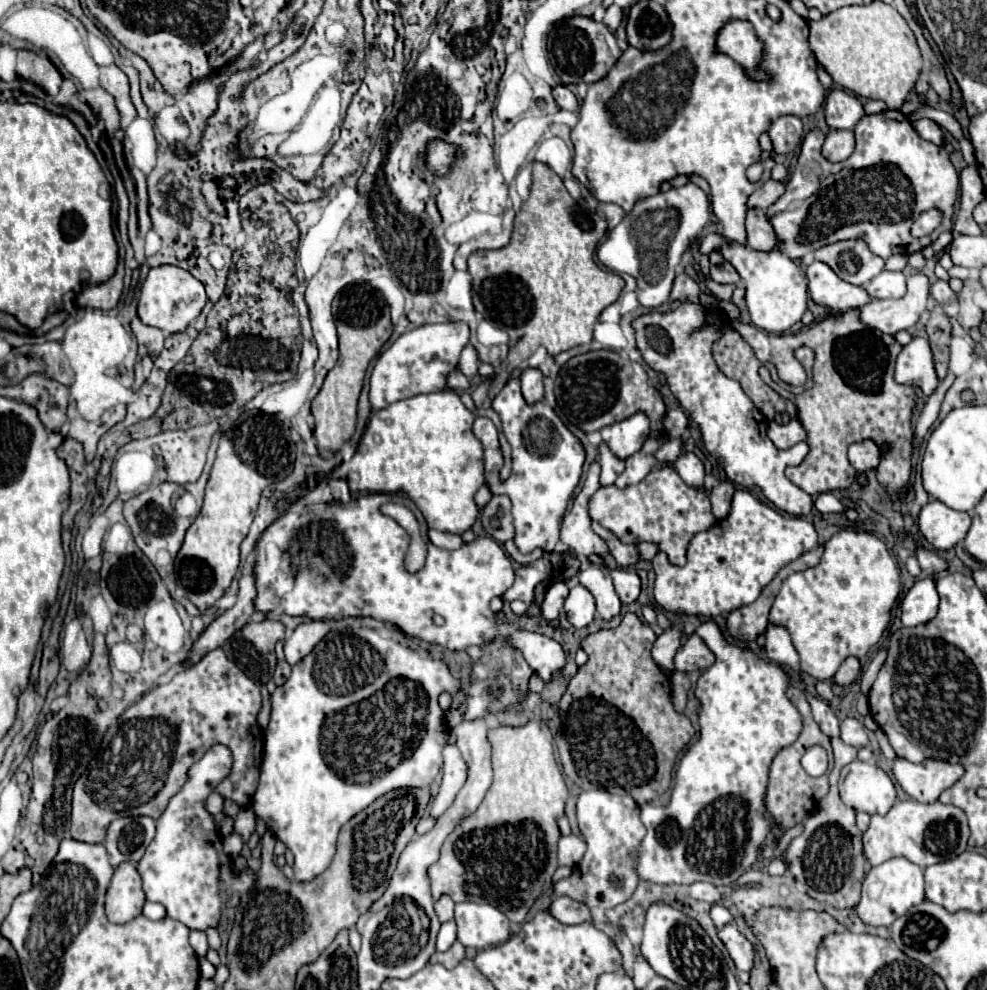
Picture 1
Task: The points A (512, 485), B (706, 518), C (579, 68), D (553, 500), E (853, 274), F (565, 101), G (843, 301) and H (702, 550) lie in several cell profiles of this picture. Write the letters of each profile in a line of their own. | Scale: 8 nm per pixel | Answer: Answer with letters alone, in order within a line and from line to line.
A D
B
C
E
F
G
H

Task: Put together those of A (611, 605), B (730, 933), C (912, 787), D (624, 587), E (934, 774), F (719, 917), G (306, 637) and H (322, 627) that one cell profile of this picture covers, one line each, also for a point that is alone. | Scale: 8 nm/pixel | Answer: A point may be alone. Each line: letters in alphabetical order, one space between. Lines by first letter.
A
B
C E
D
F
G H

